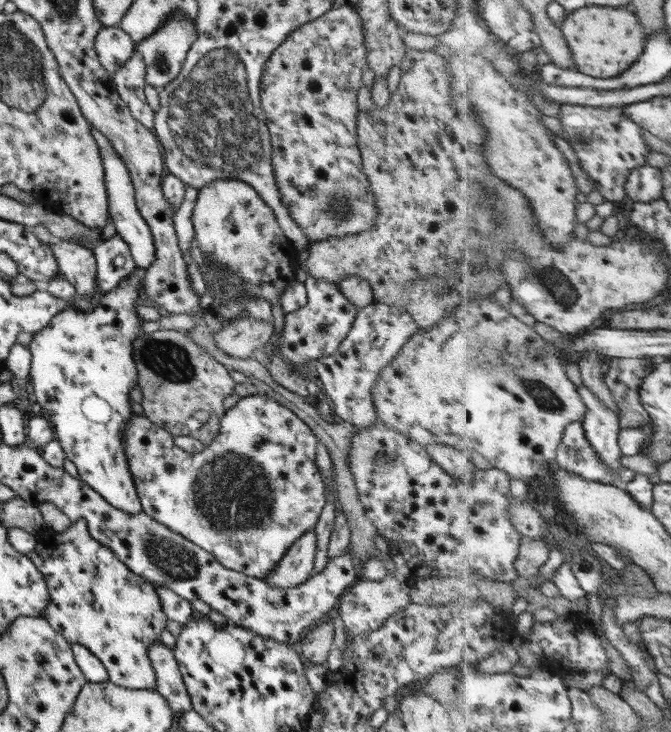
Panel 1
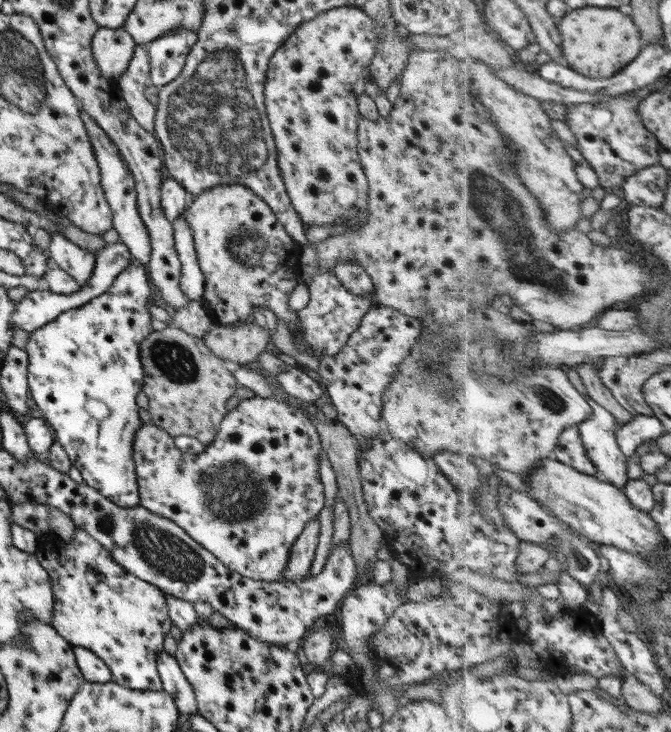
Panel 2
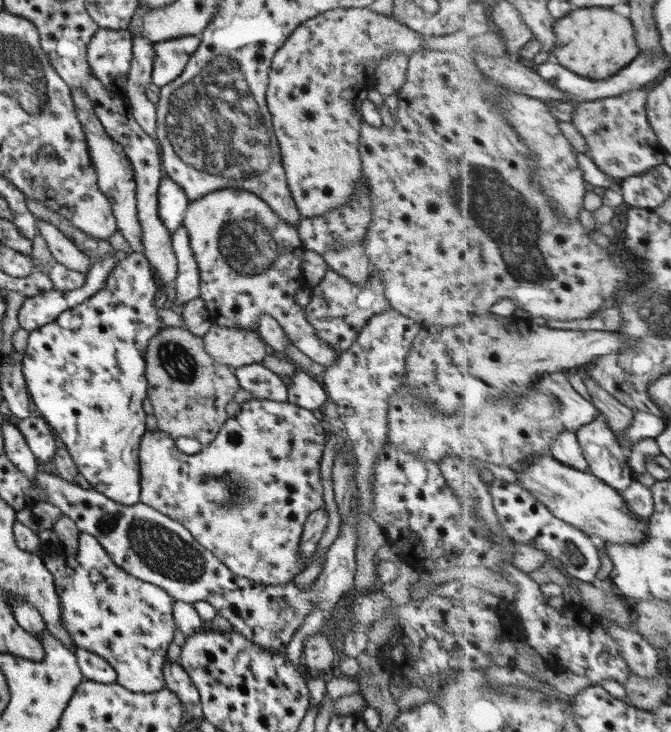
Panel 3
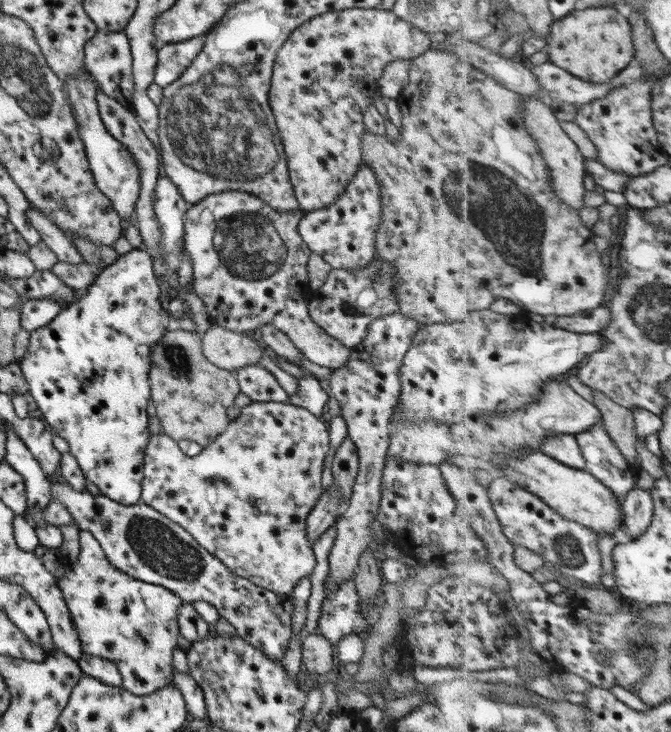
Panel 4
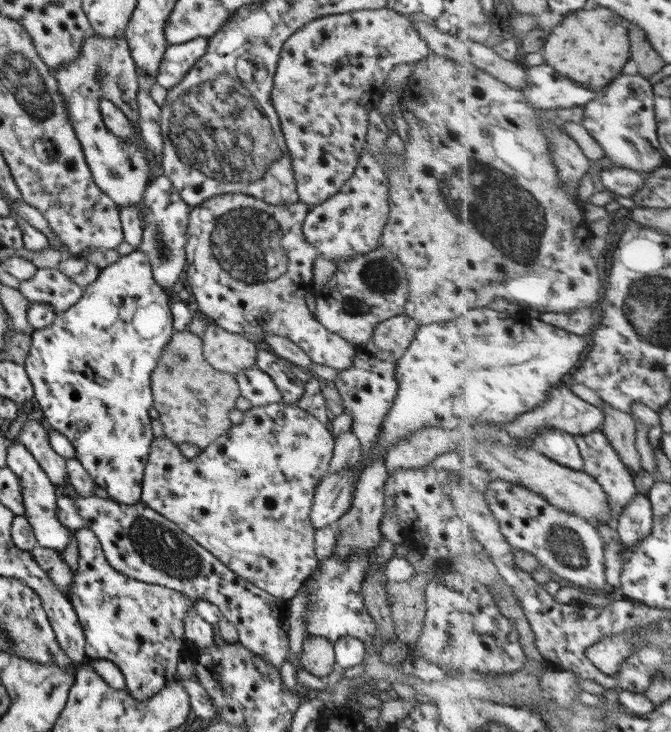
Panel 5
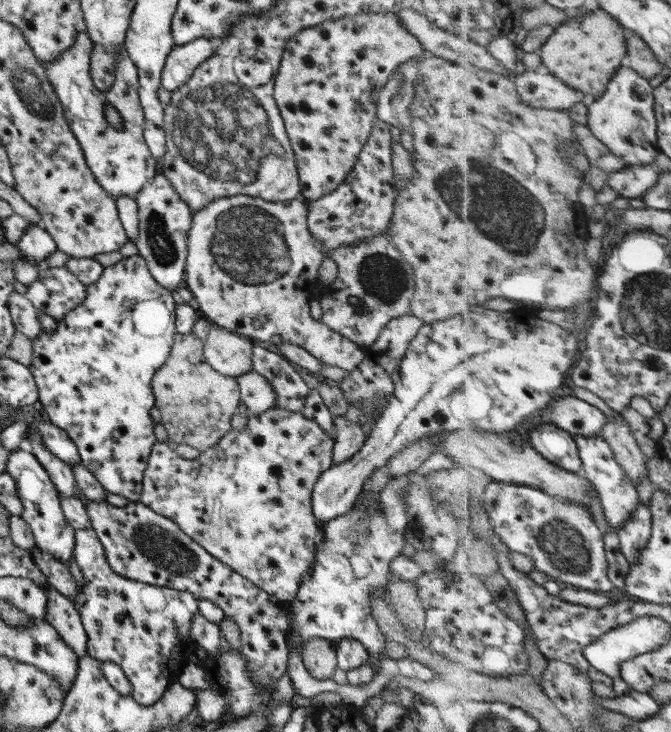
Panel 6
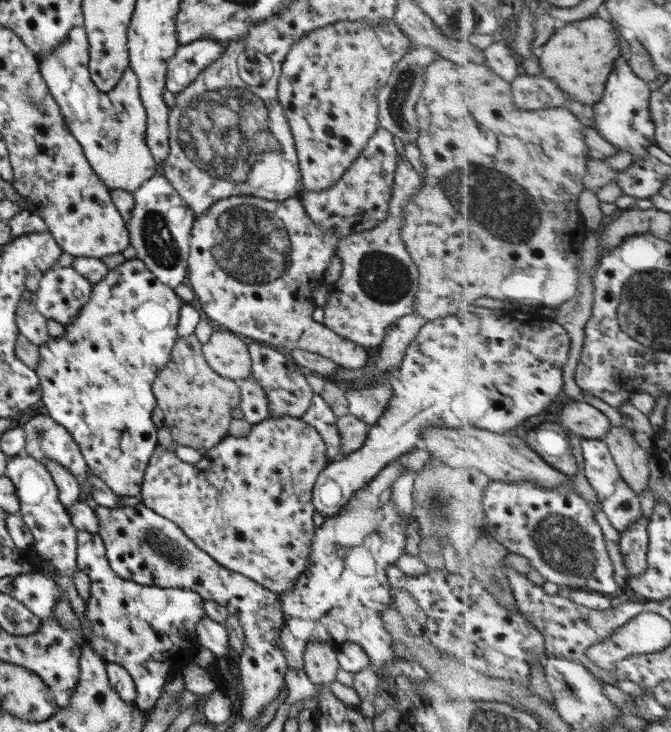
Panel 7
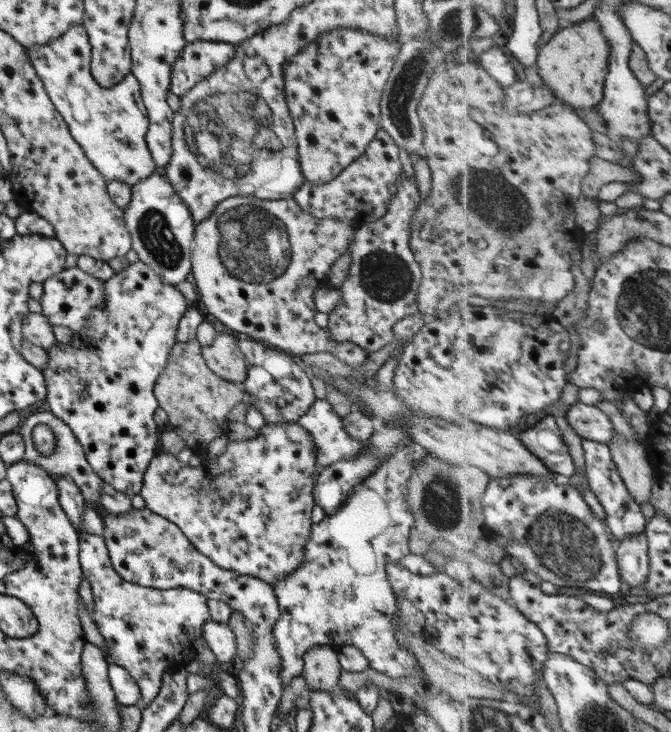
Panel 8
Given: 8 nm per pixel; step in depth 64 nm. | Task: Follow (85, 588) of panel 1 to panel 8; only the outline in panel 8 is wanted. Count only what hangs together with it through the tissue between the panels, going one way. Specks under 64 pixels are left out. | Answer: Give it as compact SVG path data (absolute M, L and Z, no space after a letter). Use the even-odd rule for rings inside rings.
M78 534L78 561L82 570L82 578L87 579L92 592L93 608L90 618L95 623L101 635L108 660L124 668L139 687L140 699L136 706L139 710L145 708L159 690L161 673L166 666L165 656L173 654L195 654L193 641L200 636L201 625L210 620L207 598L198 592L187 588L168 588L165 590L147 588L138 584L124 581L113 569L107 554L102 536Z

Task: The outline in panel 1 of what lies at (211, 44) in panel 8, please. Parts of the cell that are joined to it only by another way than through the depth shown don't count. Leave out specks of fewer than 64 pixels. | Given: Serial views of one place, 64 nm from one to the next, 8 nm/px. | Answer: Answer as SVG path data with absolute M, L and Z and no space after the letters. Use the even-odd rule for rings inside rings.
M175 11L157 27L157 30L151 36L134 42L134 52L144 62L144 83L153 87L168 85L179 74L187 51L195 40L194 22L187 20L181 11Z

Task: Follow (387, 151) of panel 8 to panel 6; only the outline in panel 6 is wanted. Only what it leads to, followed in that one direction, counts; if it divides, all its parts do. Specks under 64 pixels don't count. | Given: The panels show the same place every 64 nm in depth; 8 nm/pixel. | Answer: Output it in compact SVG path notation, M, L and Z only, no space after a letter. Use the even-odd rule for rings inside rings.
M375 118L356 163L337 188L317 200L305 200L307 230L328 253L337 247L357 245L357 242L371 239L373 235L386 230L395 194L391 142L387 123Z

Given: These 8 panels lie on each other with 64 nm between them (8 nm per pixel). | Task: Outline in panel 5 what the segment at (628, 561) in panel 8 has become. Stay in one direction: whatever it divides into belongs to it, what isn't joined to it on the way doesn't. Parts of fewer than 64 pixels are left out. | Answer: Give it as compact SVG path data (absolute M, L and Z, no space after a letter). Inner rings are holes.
M637 493L621 513L620 520L614 524L619 542L625 547L634 548L638 542L651 535L653 522L651 499L647 494Z

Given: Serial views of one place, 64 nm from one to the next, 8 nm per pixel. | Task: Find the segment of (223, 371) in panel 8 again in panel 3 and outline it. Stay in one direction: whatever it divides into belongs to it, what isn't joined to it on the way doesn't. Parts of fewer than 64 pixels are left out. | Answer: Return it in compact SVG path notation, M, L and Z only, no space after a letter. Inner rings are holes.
M213 323L201 339L205 352L227 367L260 363L265 356L265 343L253 329L223 328Z

